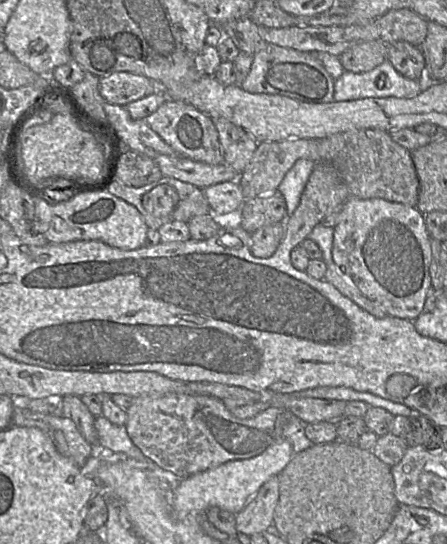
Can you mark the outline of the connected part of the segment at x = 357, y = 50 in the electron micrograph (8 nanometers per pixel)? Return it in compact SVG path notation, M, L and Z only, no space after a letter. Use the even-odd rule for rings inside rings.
M378 40L359 42L345 50L339 59L346 71L368 72L388 60L387 44Z

